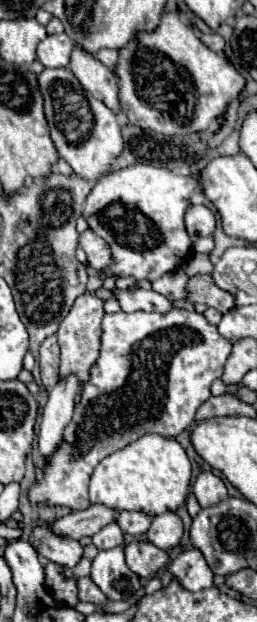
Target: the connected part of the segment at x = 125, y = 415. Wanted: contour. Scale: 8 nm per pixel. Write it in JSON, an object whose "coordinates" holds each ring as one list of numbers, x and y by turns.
{"coordinates":[[173,308,171,312,117,312,105,314,101,354,91,368,91,378,83,386,83,400,75,406,75,416,67,426,59,452,41,470,41,480,29,490,33,502,47,502,53,506,65,506,71,510,87,510,89,502,89,478,95,466,109,454,125,448,145,434,159,434,175,438,185,432,193,420,197,408,211,396,211,382,221,378,223,366,231,354,231,344,219,336,217,326,209,324,203,314]]}

